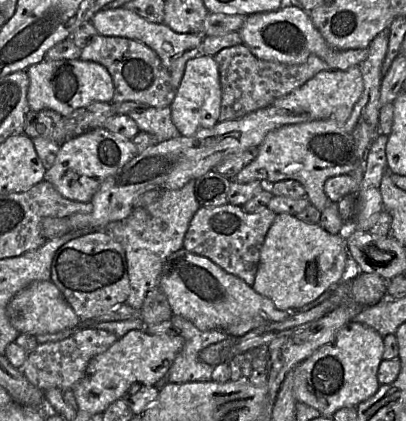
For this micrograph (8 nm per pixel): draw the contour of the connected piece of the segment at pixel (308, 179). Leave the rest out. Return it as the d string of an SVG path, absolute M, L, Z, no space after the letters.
M383 30L371 42L369 54L359 66L364 91L345 122L314 120L284 125L267 133L258 147L257 157L234 177L237 183L263 182L262 191L271 190L273 183L297 180L306 190L306 198L320 212L333 203L324 191L325 181L333 176L349 174L366 158L371 143L379 135L379 112L382 65L387 54L389 32Z

